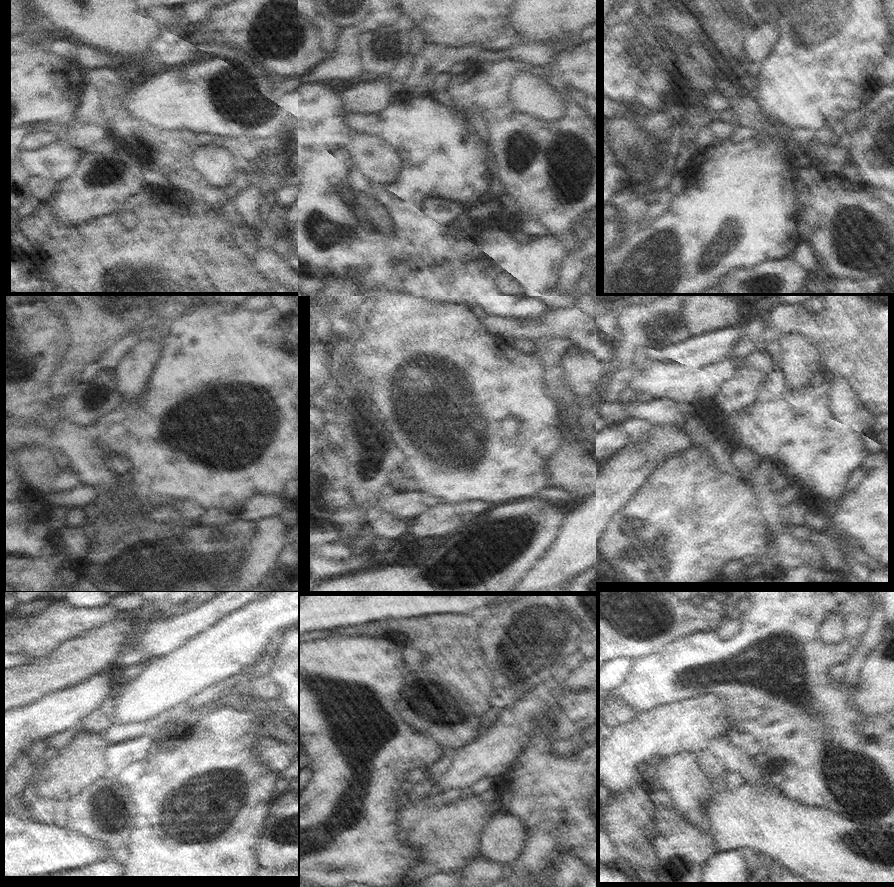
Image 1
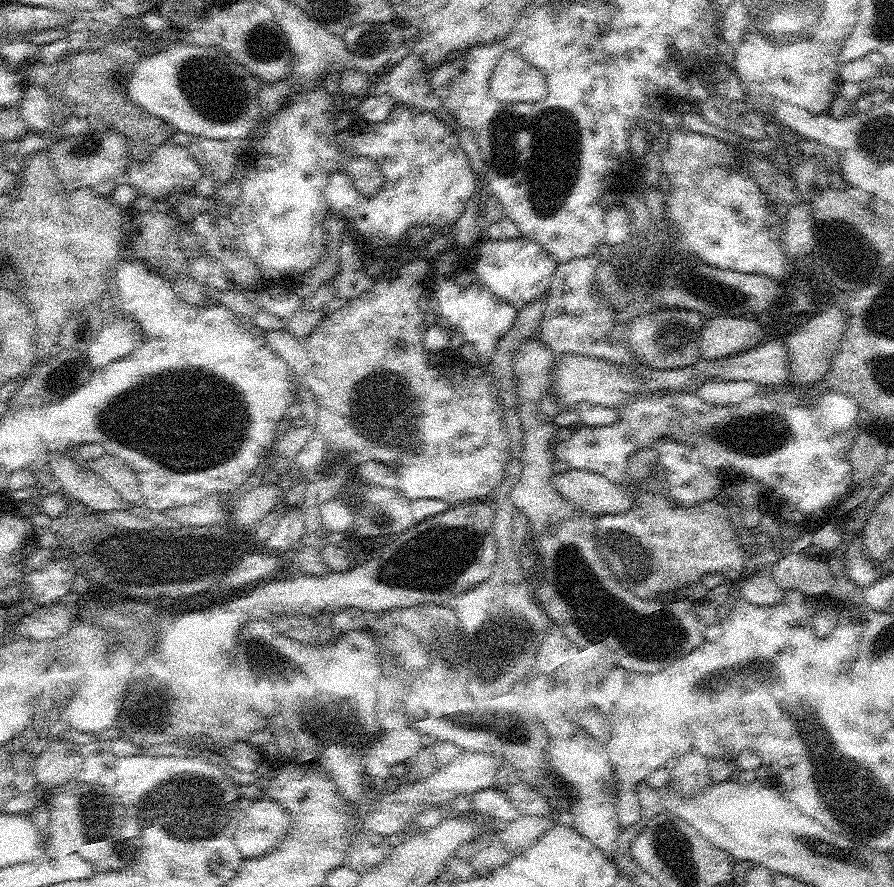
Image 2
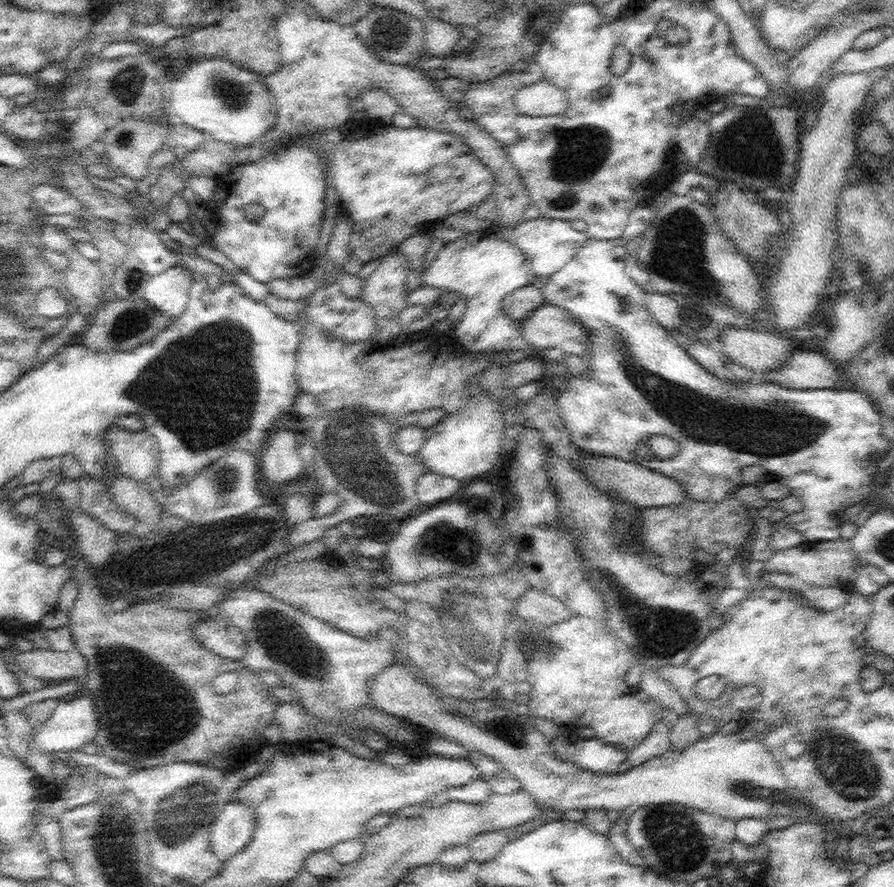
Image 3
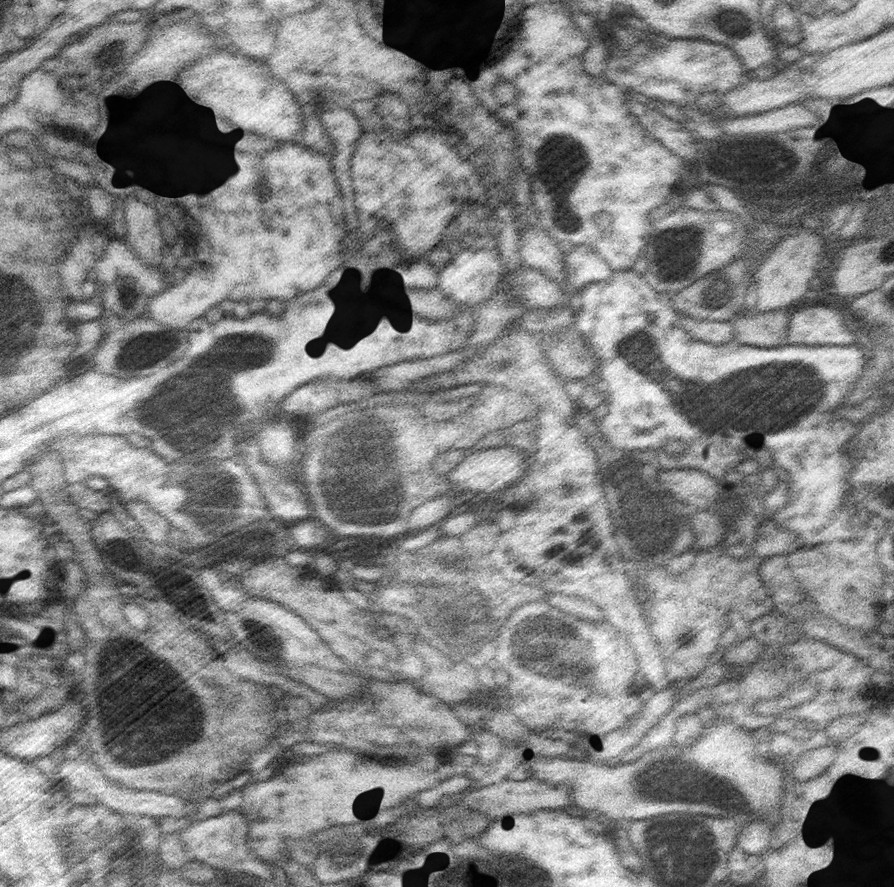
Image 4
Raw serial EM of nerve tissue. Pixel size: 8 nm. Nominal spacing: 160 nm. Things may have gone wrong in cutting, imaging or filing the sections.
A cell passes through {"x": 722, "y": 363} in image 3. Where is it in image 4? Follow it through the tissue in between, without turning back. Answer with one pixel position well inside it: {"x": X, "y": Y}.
{"x": 712, "y": 332}

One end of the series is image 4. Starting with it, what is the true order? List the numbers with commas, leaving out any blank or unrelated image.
4, 3, 2, 1

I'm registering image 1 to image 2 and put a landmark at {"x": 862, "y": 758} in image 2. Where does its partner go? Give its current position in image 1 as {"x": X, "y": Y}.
{"x": 864, "y": 744}

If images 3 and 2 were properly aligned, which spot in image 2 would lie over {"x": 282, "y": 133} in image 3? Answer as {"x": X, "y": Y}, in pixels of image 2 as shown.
{"x": 274, "y": 137}

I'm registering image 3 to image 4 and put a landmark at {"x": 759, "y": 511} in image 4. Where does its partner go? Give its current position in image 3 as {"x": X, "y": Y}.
{"x": 746, "y": 518}

